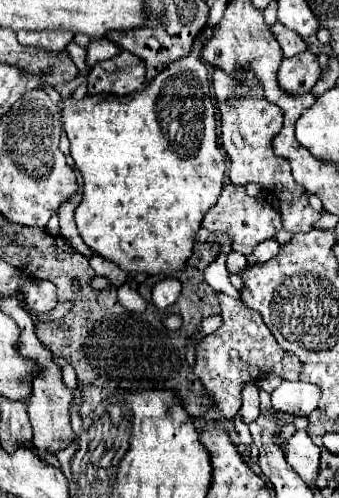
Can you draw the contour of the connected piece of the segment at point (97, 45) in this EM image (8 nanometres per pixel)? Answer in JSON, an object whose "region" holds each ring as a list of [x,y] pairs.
{"region":[[[109,38],[92,39],[86,50],[85,63],[89,67],[93,67],[97,62],[113,58],[113,42]]]}

